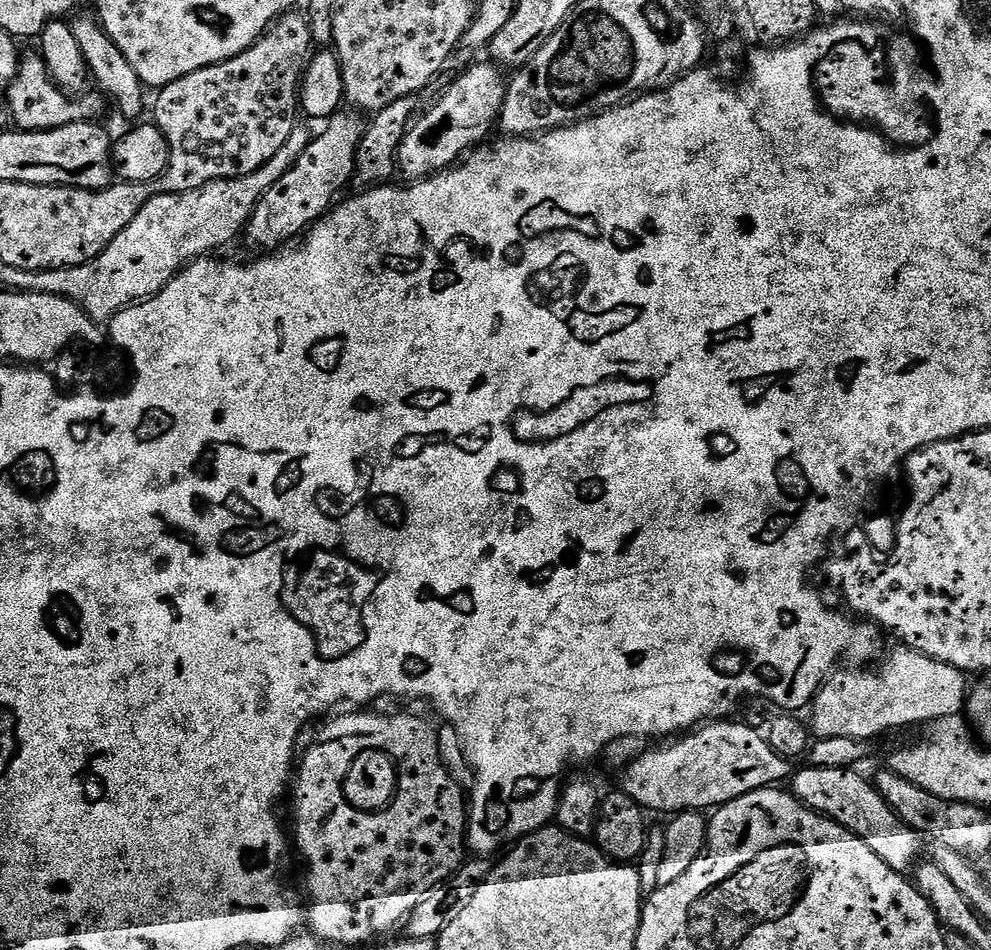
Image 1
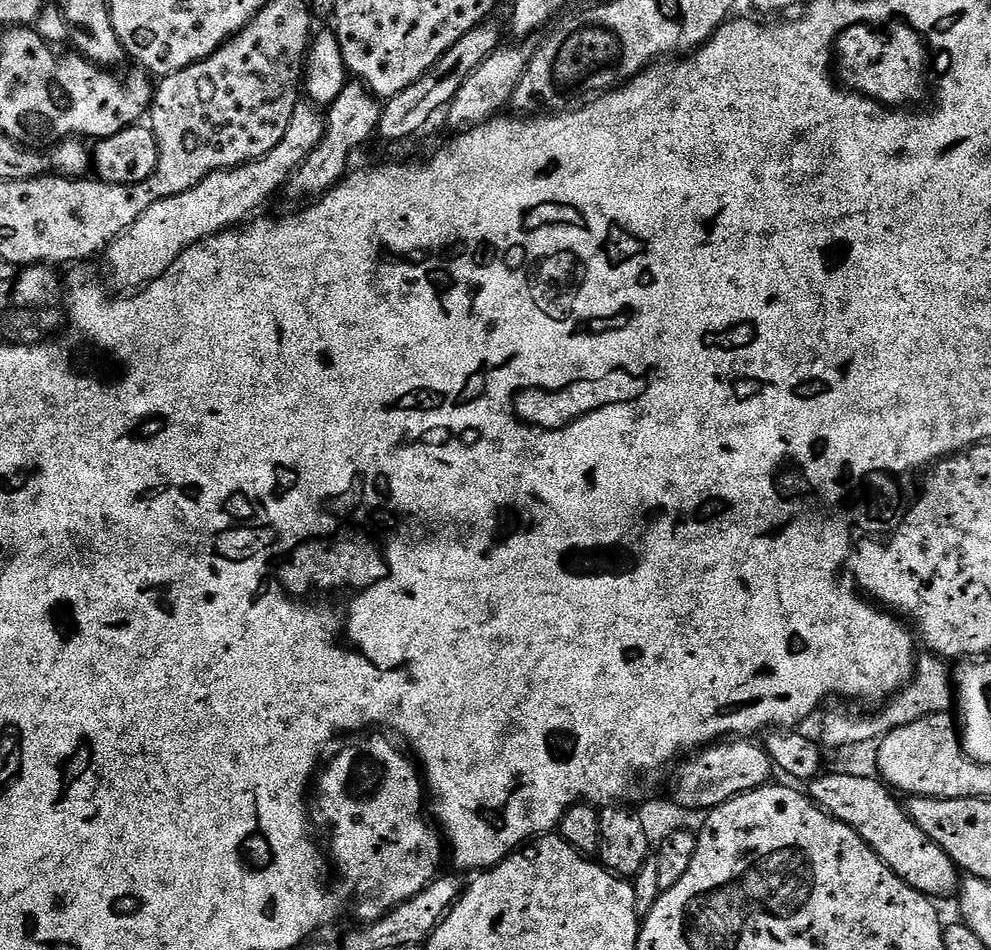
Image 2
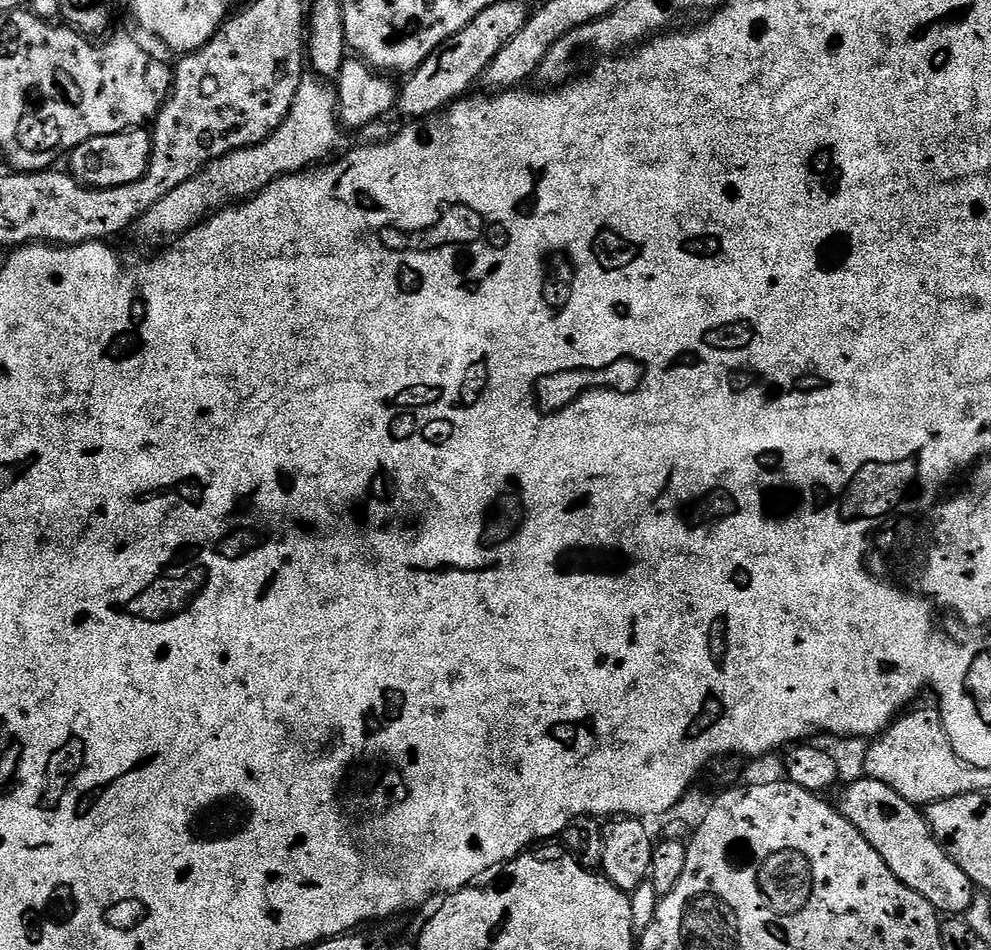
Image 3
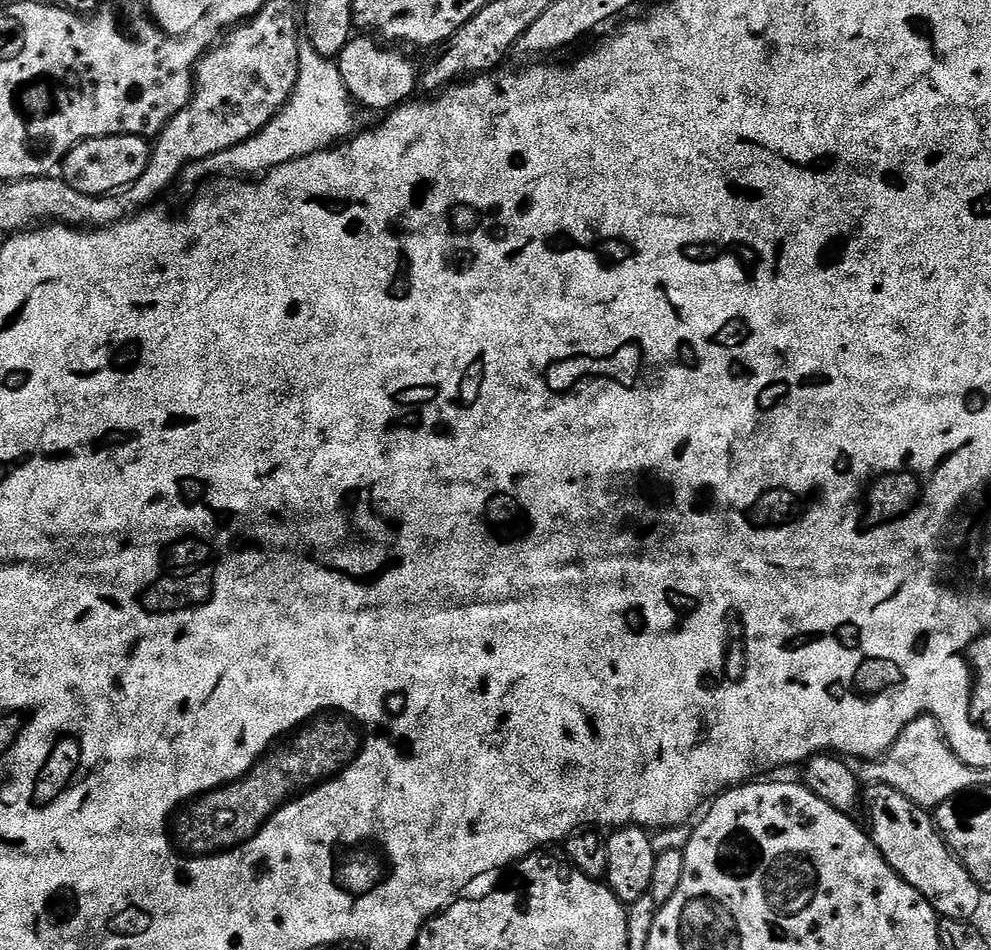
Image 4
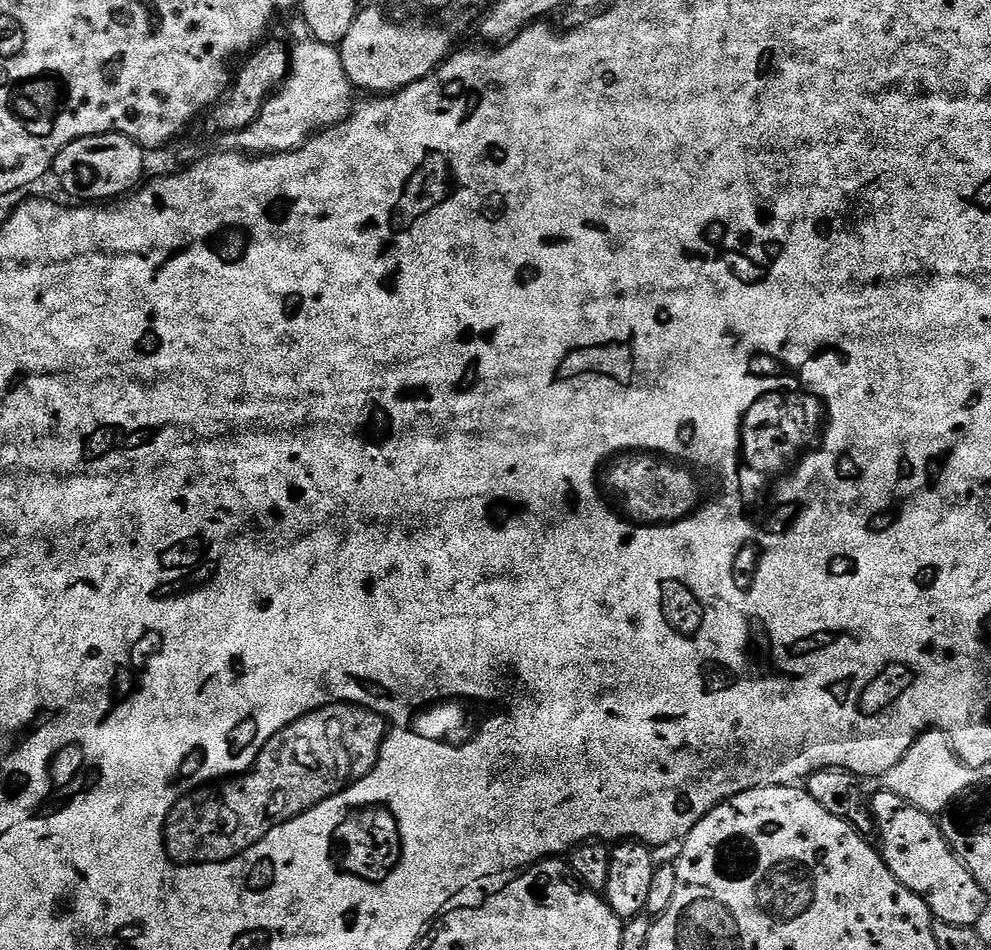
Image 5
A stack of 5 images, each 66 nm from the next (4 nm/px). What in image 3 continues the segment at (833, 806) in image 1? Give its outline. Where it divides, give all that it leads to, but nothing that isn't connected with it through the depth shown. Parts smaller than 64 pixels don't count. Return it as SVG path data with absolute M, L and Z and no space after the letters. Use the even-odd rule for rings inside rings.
M863 778L843 785L838 811L855 826L878 850L882 862L910 890L922 894L940 914L963 914L974 899L972 879L946 854L946 850L934 838L928 817L917 805L906 802L902 794L890 790L877 780ZM948 912L948 913L944 913Z

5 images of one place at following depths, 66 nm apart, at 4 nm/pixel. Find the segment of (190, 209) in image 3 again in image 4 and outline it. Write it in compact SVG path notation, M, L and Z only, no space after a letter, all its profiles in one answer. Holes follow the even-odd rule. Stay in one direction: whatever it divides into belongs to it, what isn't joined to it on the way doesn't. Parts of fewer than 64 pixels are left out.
M306 38L301 39L300 53L298 54L298 82L294 82L294 90L282 106L282 110L268 123L257 136L246 138L238 146L230 146L230 150L214 154L210 158L198 161L191 165L190 173L196 180L203 176L208 178L259 178L265 172L274 170L286 162L294 162L298 158L306 158L315 152L321 152L327 148L339 145L356 135L358 125L356 125L357 105L352 99L352 95L346 90L346 82L342 82L339 63L333 57L318 54L312 43Z

